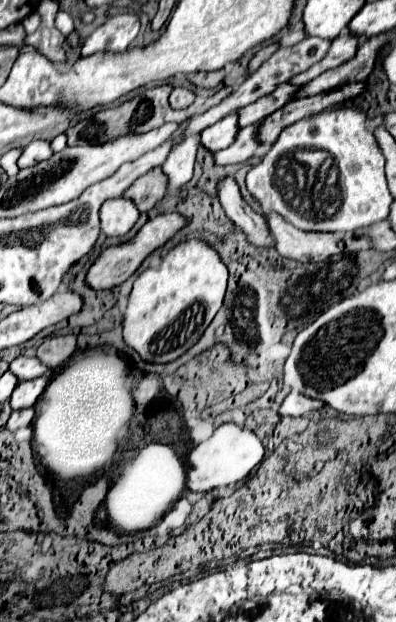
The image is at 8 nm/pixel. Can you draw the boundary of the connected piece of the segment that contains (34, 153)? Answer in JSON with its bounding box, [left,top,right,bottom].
[18,139,52,167]

